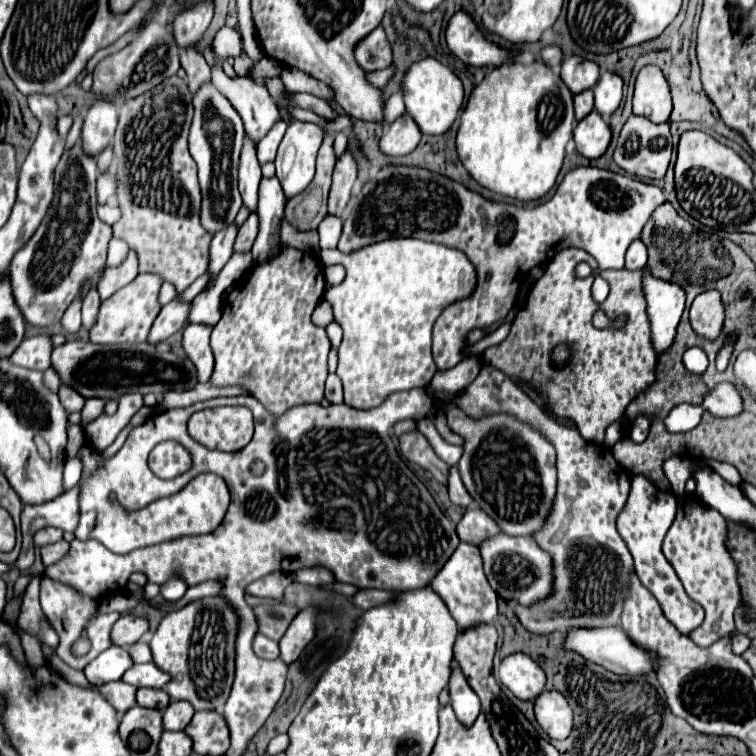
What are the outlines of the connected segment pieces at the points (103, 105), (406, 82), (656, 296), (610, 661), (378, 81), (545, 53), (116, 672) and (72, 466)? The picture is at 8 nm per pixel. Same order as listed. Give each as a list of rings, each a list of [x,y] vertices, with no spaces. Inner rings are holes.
[[[97,98],[83,120],[81,148],[87,156],[97,158],[109,144],[117,126],[117,108],[109,100]]]
[[[435,58],[413,62],[407,68],[399,90],[403,92],[405,114],[413,116],[423,134],[443,134],[453,124],[453,120],[459,118],[459,110],[463,104],[463,84],[447,66],[443,66]]]
[[[647,268],[641,272],[641,288],[647,302],[647,318],[651,326],[651,346],[659,356],[673,346],[677,324],[685,308],[685,292],[679,284],[657,280]]]
[[[601,628],[601,630],[577,630],[575,636],[571,636],[565,646],[573,652],[579,652],[585,660],[591,660],[595,664],[605,666],[611,672],[617,674],[629,674],[629,676],[641,676],[641,674],[649,674],[653,672],[653,664],[651,664],[651,656],[637,648],[627,634],[621,628]]]
[[[389,66],[389,68],[385,68],[385,70],[381,70],[381,72],[367,72],[367,78],[369,78],[369,82],[373,84],[373,86],[385,86],[387,84],[387,80],[391,78],[391,74],[393,74],[393,68]]]
[[[547,46],[541,50],[541,62],[545,62],[553,72],[559,72],[561,58],[563,58],[563,54],[557,46]]]
[[[111,646],[103,654],[99,654],[89,666],[85,666],[85,676],[91,684],[103,686],[113,680],[121,680],[121,676],[133,666],[129,652],[121,646]]]
[[[67,445],[65,452],[65,461],[63,467],[63,492],[67,492],[69,488],[73,488],[77,482],[79,482],[79,478],[81,478],[81,462],[77,460],[76,454],[75,456],[67,456]]]

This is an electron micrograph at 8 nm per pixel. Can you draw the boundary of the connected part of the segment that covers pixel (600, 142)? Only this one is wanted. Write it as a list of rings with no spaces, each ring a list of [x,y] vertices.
[[[593,110],[589,116],[585,116],[585,120],[577,124],[573,138],[579,154],[583,154],[585,158],[599,158],[611,142],[611,128],[601,118],[601,114]]]

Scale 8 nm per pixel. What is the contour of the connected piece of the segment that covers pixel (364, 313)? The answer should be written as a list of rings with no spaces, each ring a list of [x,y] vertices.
[[[391,238],[351,254],[343,254],[339,250],[321,250],[319,260],[321,264],[341,264],[347,270],[345,280],[339,286],[329,286],[323,296],[333,306],[335,320],[343,328],[337,376],[345,388],[345,404],[351,408],[375,408],[391,392],[429,386],[435,374],[433,324],[449,304],[469,298],[477,286],[477,274],[469,258],[461,250],[441,244],[417,238]]]

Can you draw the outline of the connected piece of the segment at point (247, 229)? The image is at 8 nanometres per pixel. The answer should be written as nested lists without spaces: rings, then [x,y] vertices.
[[[251,214],[245,220],[245,224],[239,228],[239,234],[237,234],[233,250],[235,252],[249,252],[251,246],[253,246],[255,236],[257,236],[257,214]]]

